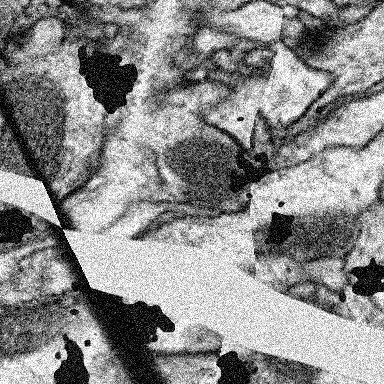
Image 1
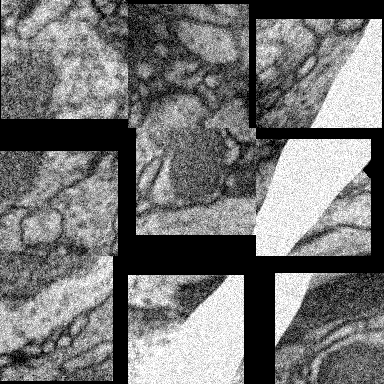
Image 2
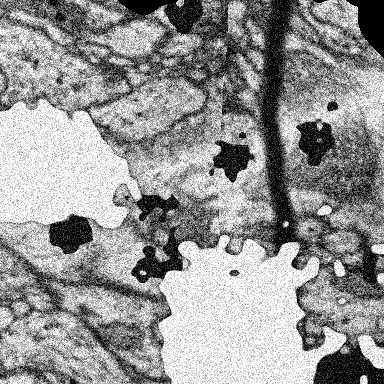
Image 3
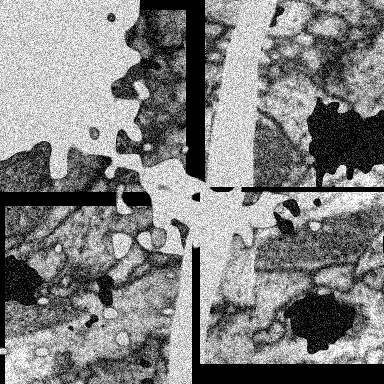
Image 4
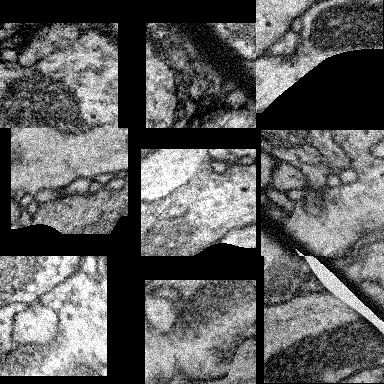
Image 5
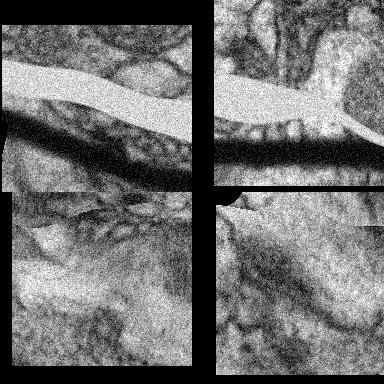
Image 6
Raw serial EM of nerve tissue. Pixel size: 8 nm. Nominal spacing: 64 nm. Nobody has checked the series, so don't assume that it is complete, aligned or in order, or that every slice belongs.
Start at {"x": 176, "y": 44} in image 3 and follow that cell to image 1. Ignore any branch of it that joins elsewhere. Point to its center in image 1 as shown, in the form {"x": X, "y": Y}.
{"x": 208, "y": 41}

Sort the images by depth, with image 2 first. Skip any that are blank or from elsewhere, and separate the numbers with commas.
2, 5, 4, 1, 6, 3

